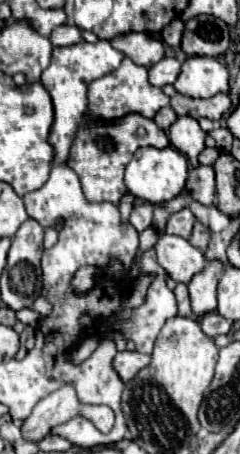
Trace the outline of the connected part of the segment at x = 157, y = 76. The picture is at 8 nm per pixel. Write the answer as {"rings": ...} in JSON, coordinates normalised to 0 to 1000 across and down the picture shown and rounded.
{"rings":[[[675,128],[658,141],[642,141],[625,150],[625,185],[633,189],[692,189],[692,185],[725,185],[742,163],[750,163],[758,137],[733,128]]]}

